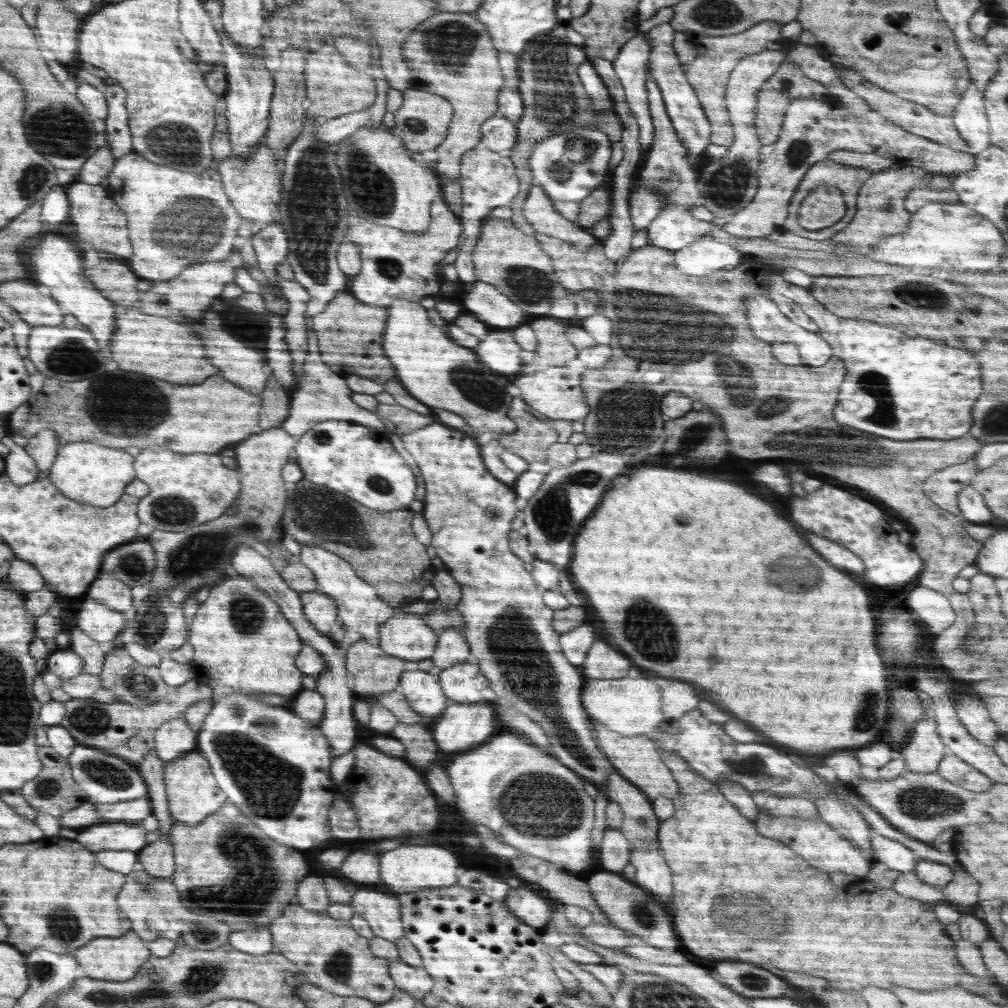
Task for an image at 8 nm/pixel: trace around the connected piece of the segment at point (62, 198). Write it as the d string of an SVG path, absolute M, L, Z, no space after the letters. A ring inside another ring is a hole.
M56 184L42 200L42 221L48 233L61 233L62 223L69 218L69 208L67 192Z

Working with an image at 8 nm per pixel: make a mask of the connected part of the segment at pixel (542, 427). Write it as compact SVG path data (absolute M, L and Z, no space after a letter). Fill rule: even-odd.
M538 420L538 424L528 424L526 428L518 428L510 434L503 434L498 442L505 449L521 456L524 462L536 464L546 460L549 446L557 442L558 432L552 430L550 424Z

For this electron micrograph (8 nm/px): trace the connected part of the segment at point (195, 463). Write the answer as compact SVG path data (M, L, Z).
M153 446L135 457L135 471L149 486L149 493L139 499L139 518L164 532L184 532L222 517L241 491L237 470L223 466L220 454L180 454Z

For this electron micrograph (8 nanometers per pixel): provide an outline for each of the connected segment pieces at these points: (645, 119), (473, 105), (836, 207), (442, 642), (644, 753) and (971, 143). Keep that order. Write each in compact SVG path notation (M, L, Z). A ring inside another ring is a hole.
M637 32L624 43L618 56L611 62L616 76L622 83L630 112L639 124L639 143L642 148L648 148L654 140L653 120L645 85L649 59L650 46Z
M438 12L422 22L406 39L403 44L403 55L411 70L412 86L444 97L453 106L453 117L446 138L435 148L438 158L431 167L439 178L458 181L463 154L472 150L481 141L480 127L497 112L499 105L497 96L504 84L498 64L499 53L494 48L488 29L474 14Z
M817 186L802 201L798 214L800 226L808 230L828 228L846 214L843 194L835 186Z
M444 629L437 640L437 647L430 657L442 669L466 661L470 656L469 644L458 629Z
M595 723L596 740L604 754L608 754L608 760L622 778L637 786L651 801L658 797L666 797L672 800L680 792L678 783L674 780L671 770L662 762L658 748L648 735L624 736L614 733L608 727Z
M970 80L970 86L964 91L962 100L955 106L954 124L966 140L967 150L970 154L978 154L986 150L991 142L988 140L990 127L984 106L984 95L979 91L975 82Z

